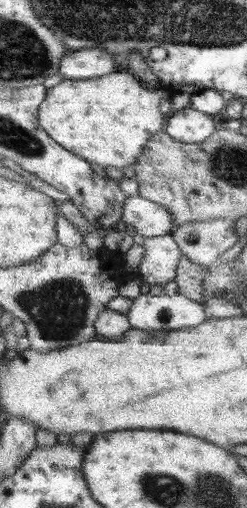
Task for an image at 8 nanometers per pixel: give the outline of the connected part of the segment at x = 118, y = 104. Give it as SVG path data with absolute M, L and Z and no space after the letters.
M117 71L104 77L82 81L64 79L56 87L48 89L47 100L40 110L40 123L57 142L89 162L99 163L105 168L115 166L123 169L134 166L143 156L153 136L165 130L169 116L163 114L161 104L163 100L169 98L171 94L163 89L159 88L159 92L151 92L149 88L145 88L139 82L139 77L130 71Z

